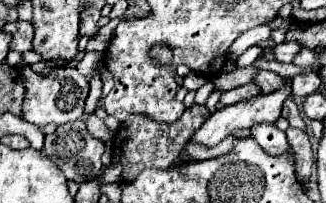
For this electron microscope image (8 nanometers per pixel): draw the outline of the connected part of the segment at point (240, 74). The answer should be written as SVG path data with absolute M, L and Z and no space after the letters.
M246 67L246 69L234 69L234 71L222 71L214 77L214 91L230 91L234 87L240 87L248 81L252 81L252 75L256 73L256 67Z

